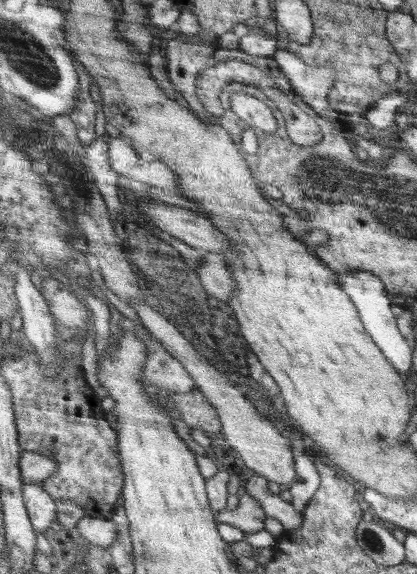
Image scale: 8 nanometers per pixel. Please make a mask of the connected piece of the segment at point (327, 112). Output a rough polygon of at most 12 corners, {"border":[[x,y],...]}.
{"border":[[296,53],[272,58],[319,116],[346,120],[330,107],[332,63],[308,67]]}

